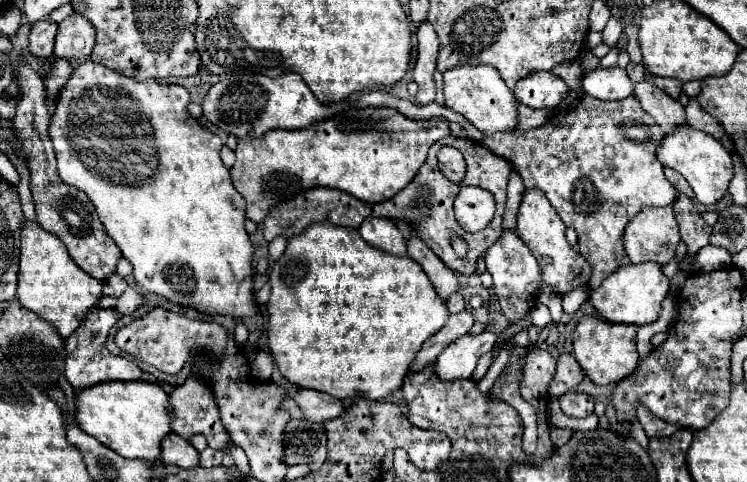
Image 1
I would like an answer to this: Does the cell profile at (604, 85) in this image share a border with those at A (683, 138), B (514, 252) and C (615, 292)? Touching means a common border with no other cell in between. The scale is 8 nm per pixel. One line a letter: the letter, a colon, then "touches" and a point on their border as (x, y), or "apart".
A: apart
B: apart
C: apart

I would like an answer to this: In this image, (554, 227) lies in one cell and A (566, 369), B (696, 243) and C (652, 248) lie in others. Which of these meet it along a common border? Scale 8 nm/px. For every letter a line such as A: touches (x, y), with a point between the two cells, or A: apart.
A: apart
B: apart
C: apart

